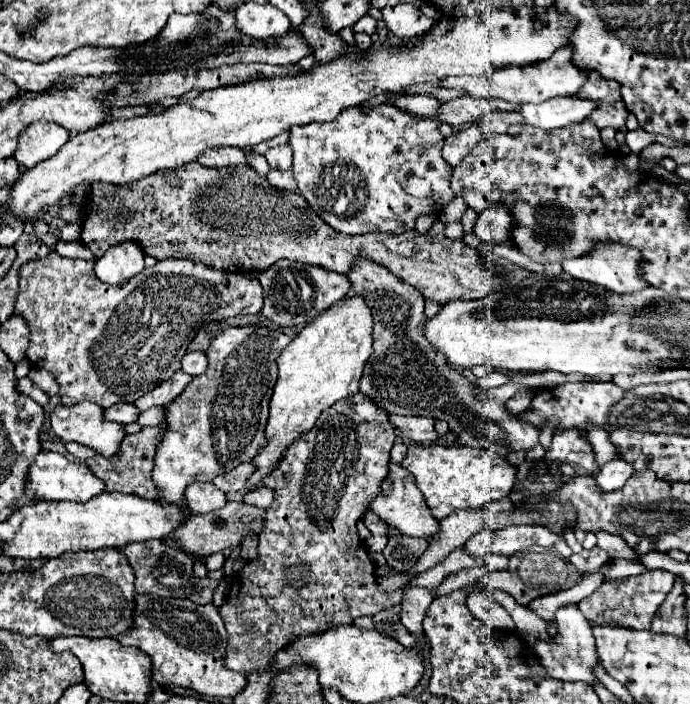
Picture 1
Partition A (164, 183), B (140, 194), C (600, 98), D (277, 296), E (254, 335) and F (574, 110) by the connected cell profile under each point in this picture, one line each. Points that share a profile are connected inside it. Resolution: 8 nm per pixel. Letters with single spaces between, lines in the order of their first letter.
A B
C
D
E
F

